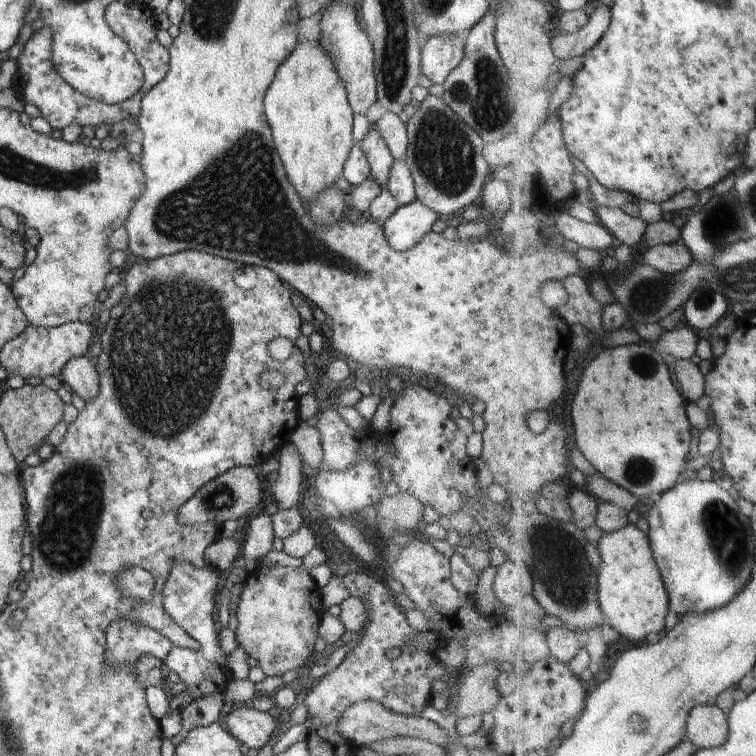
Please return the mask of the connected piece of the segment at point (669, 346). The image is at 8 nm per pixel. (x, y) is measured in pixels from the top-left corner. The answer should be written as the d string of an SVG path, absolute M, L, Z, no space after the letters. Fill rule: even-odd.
M686 325L680 330L667 331L656 348L664 354L672 354L678 360L690 360L697 355L702 337L692 326Z

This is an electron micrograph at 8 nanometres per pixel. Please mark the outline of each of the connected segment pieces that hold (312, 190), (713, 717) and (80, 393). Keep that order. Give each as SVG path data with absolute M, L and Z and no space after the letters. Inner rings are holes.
M298 44L294 52L278 67L276 76L263 98L263 105L288 180L298 196L309 204L321 195L323 190L336 186L334 182L342 176L351 148L356 144L352 135L353 110L349 105L345 86L327 52L319 44Z
M720 706L696 708L689 718L687 740L700 749L716 748L727 744L730 739L730 715Z
M81 356L67 362L61 372L60 381L68 388L77 401L90 402L99 393L99 374L92 362Z

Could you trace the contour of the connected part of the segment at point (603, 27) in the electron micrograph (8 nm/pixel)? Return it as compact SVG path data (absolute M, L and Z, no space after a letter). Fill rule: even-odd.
M600 4L588 26L578 32L553 33L552 48L559 61L587 55L596 48L613 23L613 8Z

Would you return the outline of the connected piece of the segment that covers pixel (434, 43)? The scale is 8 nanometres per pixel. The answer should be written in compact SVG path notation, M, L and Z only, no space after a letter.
M456 35L428 37L421 47L421 72L442 85L463 59L465 41Z

